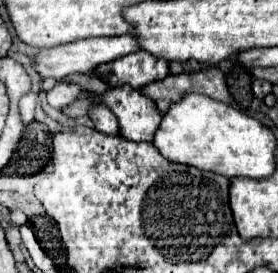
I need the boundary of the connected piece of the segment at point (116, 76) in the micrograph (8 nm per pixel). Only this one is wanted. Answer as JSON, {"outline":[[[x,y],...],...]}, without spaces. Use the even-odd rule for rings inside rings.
{"outline":[[[139,50],[139,54],[127,54],[127,58],[99,64],[93,74],[111,88],[129,84],[131,88],[141,90],[155,80],[163,80],[169,74],[169,62],[163,58],[155,58],[145,50]]]}

